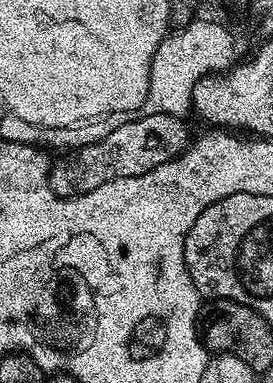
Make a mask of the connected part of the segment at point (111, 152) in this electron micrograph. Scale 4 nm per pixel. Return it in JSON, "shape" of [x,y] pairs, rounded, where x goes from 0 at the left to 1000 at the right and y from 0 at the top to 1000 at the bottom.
{"shape":[[[538,292],[520,303],[484,305],[476,319],[443,324],[443,334],[399,345],[399,355],[352,358],[341,376],[205,410],[216,415],[205,423],[198,415],[172,446],[172,467],[194,501],[216,517],[275,517],[432,465],[484,465],[531,449],[560,449],[560,439],[652,413],[689,389],[685,329],[670,316],[667,305],[634,298]]]}

